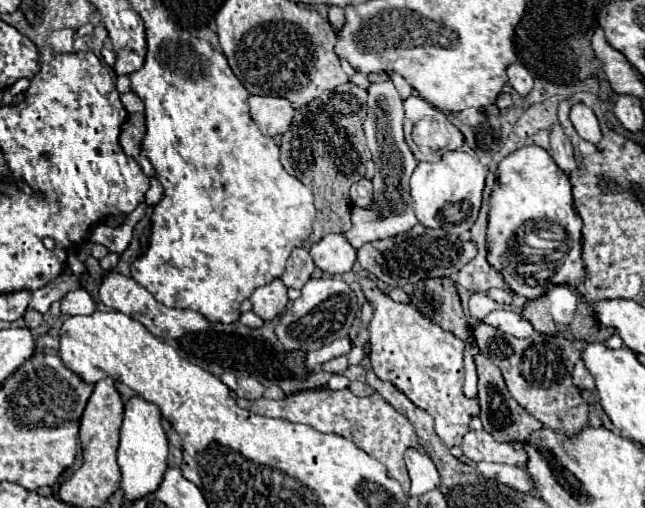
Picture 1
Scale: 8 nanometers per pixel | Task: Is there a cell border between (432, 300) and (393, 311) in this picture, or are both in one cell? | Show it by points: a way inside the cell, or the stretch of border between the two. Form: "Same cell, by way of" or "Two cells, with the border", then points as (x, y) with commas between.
Two cells, with the border (409, 303), (424, 317), (427, 317), (428, 321), (435, 322), (445, 332), (454, 334), (459, 340), (466, 343)

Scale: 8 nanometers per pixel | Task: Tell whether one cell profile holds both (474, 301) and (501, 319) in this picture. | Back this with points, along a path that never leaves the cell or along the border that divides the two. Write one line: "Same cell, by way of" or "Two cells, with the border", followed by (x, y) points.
Two cells, with the border (483, 321), (483, 318), (485, 318), (487, 314), (490, 314), (492, 311), (495, 310), (508, 310), (510, 312), (515, 312)

